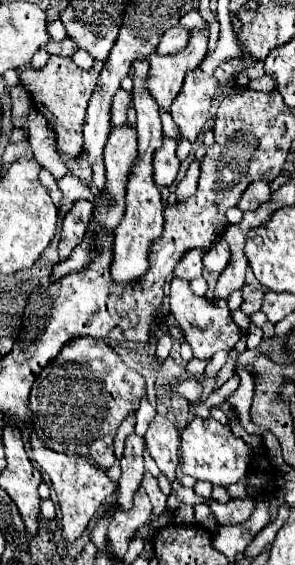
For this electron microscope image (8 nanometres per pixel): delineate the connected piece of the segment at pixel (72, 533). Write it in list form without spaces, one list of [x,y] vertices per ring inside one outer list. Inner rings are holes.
[[[32,433],[32,459],[36,465],[48,473],[52,481],[52,489],[58,495],[58,503],[62,509],[62,537],[70,543],[74,543],[86,529],[88,521],[94,517],[96,509],[106,501],[108,495],[116,491],[116,483],[112,483],[104,471],[98,471],[94,463],[86,457],[68,457],[64,453],[52,451],[42,443],[42,439]]]

